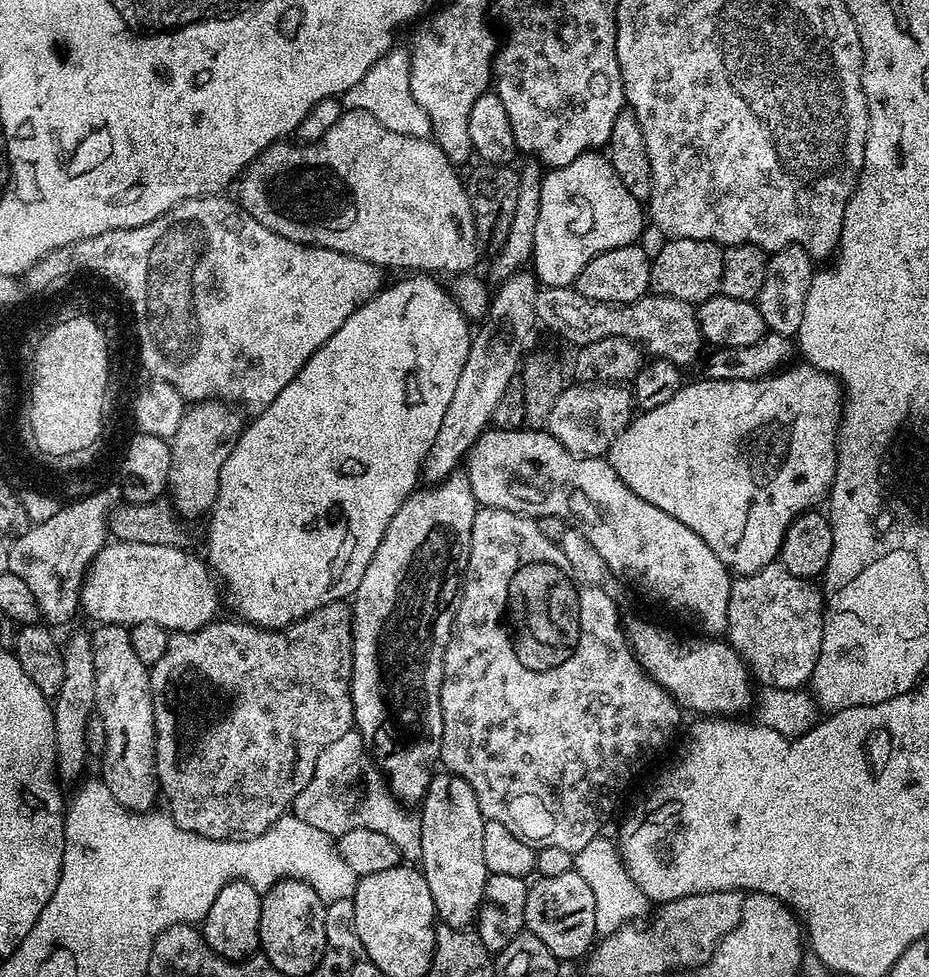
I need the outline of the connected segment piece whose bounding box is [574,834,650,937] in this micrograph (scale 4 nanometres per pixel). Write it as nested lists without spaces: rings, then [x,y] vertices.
[[[604,834],[595,836],[588,845],[582,846],[582,850],[574,853],[574,870],[579,876],[586,878],[590,890],[593,891],[594,922],[596,931],[601,937],[617,932],[625,924],[640,918],[644,911],[647,913],[650,908],[649,900],[628,876],[617,845],[613,841],[611,844],[606,836]]]

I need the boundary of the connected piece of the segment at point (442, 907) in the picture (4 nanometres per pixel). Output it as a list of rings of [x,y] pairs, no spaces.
[[[440,770],[433,775],[424,792],[418,815],[422,846],[418,867],[426,878],[426,886],[430,886],[430,898],[434,898],[439,923],[449,928],[467,929],[478,914],[490,875],[486,858],[482,858],[485,818],[480,813],[478,798],[470,782],[447,770]]]

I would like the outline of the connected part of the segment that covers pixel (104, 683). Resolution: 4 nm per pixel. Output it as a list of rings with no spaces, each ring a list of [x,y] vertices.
[[[101,624],[90,632],[94,656],[94,712],[105,727],[104,773],[106,790],[123,808],[147,812],[158,800],[156,735],[152,699],[146,687],[146,665],[130,646],[129,629],[123,624]]]

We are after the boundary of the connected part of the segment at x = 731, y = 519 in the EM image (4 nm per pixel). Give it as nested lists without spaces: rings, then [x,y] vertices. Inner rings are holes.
[[[807,362],[799,363],[793,363],[761,380],[730,381],[700,378],[693,384],[686,385],[685,388],[684,385],[677,387],[670,402],[662,402],[662,406],[641,411],[633,418],[621,436],[612,443],[610,449],[612,469],[618,474],[618,478],[622,478],[622,482],[626,482],[626,486],[630,486],[630,490],[634,490],[634,494],[658,506],[658,510],[678,518],[678,522],[694,530],[694,534],[698,534],[698,538],[702,538],[702,542],[706,542],[706,546],[710,546],[710,550],[718,554],[718,558],[727,568],[741,576],[754,574],[779,557],[784,535],[792,521],[803,512],[815,509],[819,505],[816,503],[820,499],[821,503],[829,495],[832,482],[836,479],[838,433],[842,423],[842,385],[829,372],[823,372],[821,368],[816,368]]]

